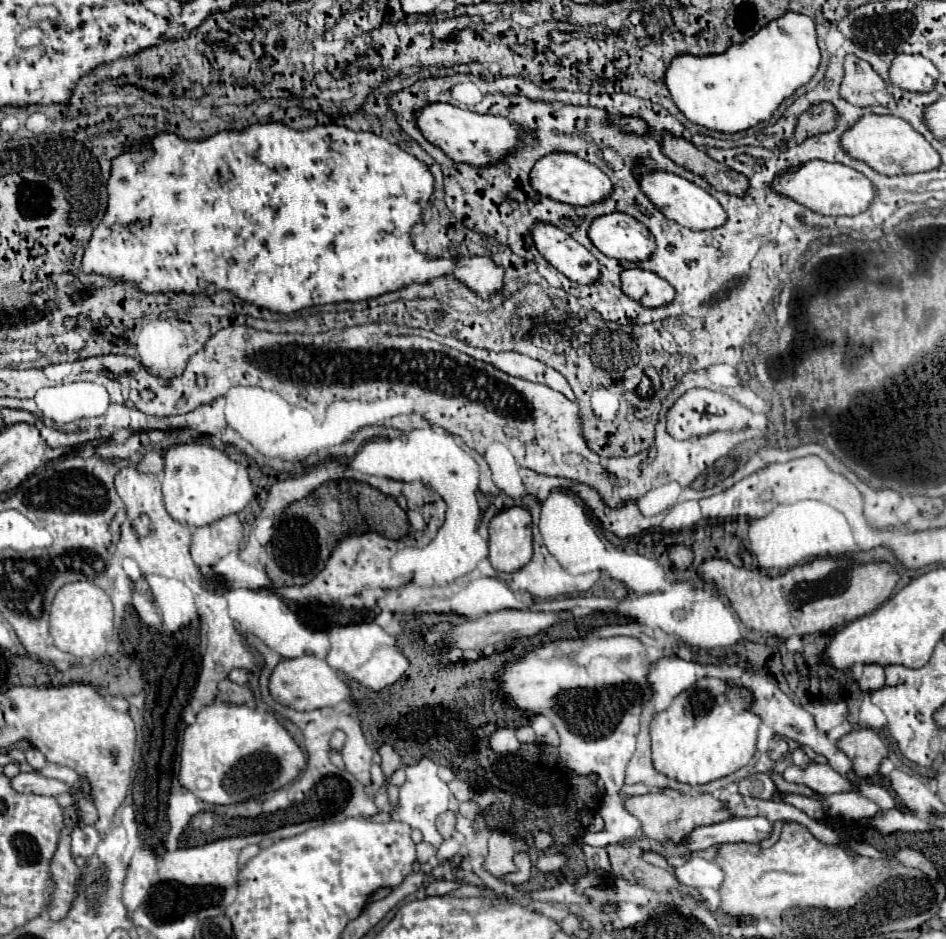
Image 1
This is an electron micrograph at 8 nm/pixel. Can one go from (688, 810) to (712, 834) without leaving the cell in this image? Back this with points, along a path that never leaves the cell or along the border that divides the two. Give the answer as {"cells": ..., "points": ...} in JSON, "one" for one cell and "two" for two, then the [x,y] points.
{"cells":"two","points":[[682,843],[682,840],[686,840],[690,836],[690,832],[693,832],[695,829],[714,825],[715,823],[722,823],[733,817]]}

